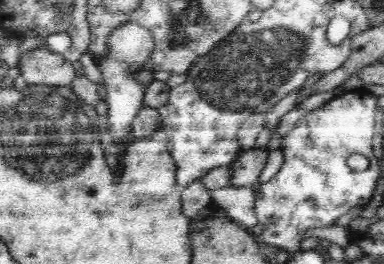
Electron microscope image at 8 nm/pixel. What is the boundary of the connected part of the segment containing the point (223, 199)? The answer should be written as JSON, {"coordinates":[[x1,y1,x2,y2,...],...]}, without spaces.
{"coordinates":[[251,186,223,187,211,190,211,198,231,219,249,230,258,223,255,199,259,189]]}

